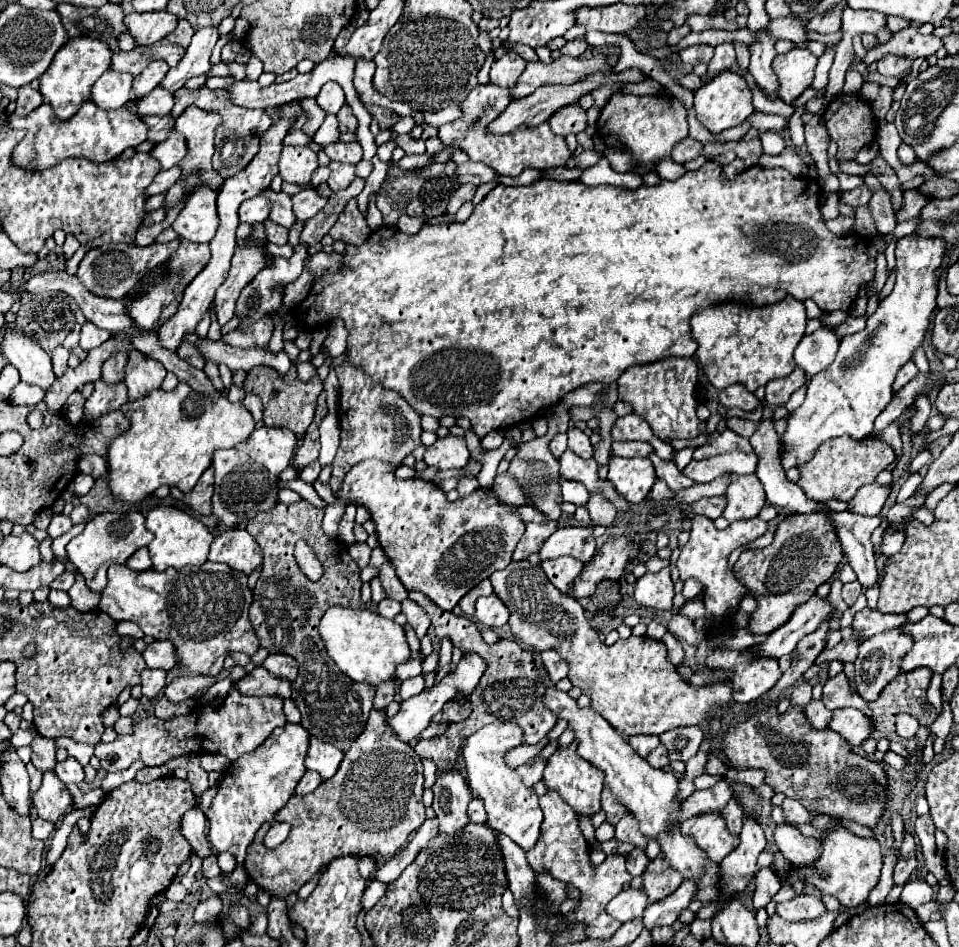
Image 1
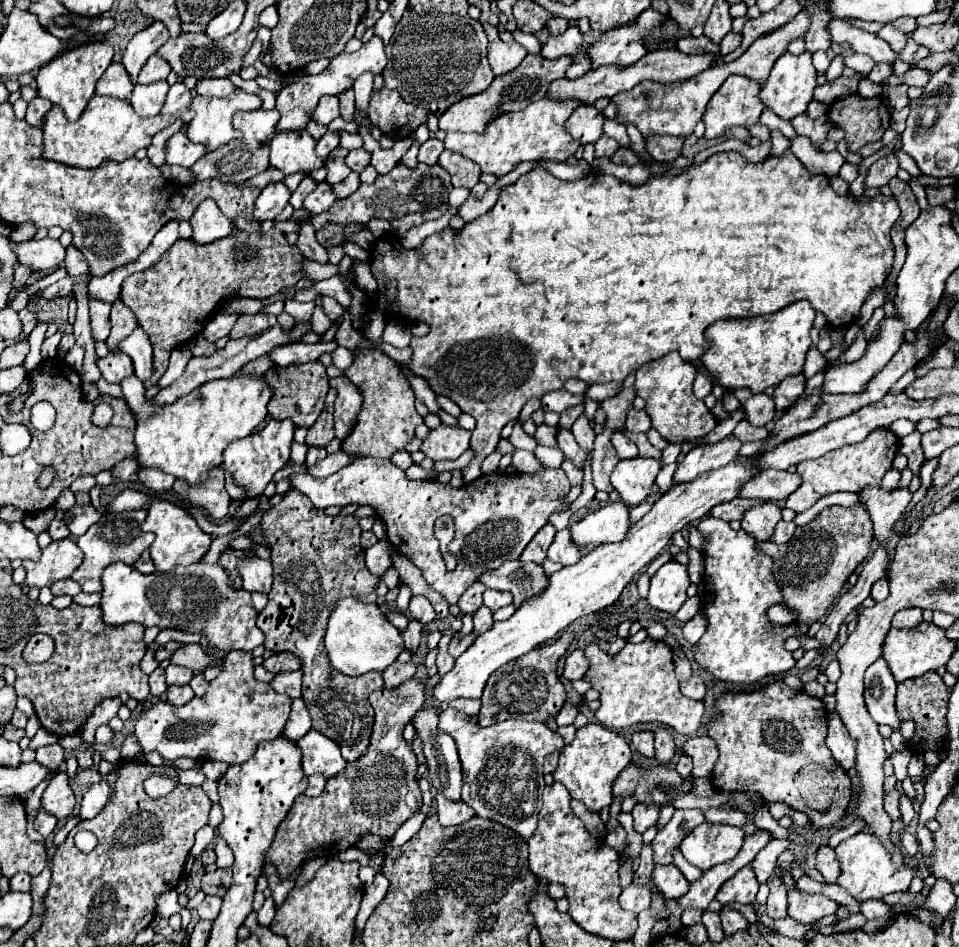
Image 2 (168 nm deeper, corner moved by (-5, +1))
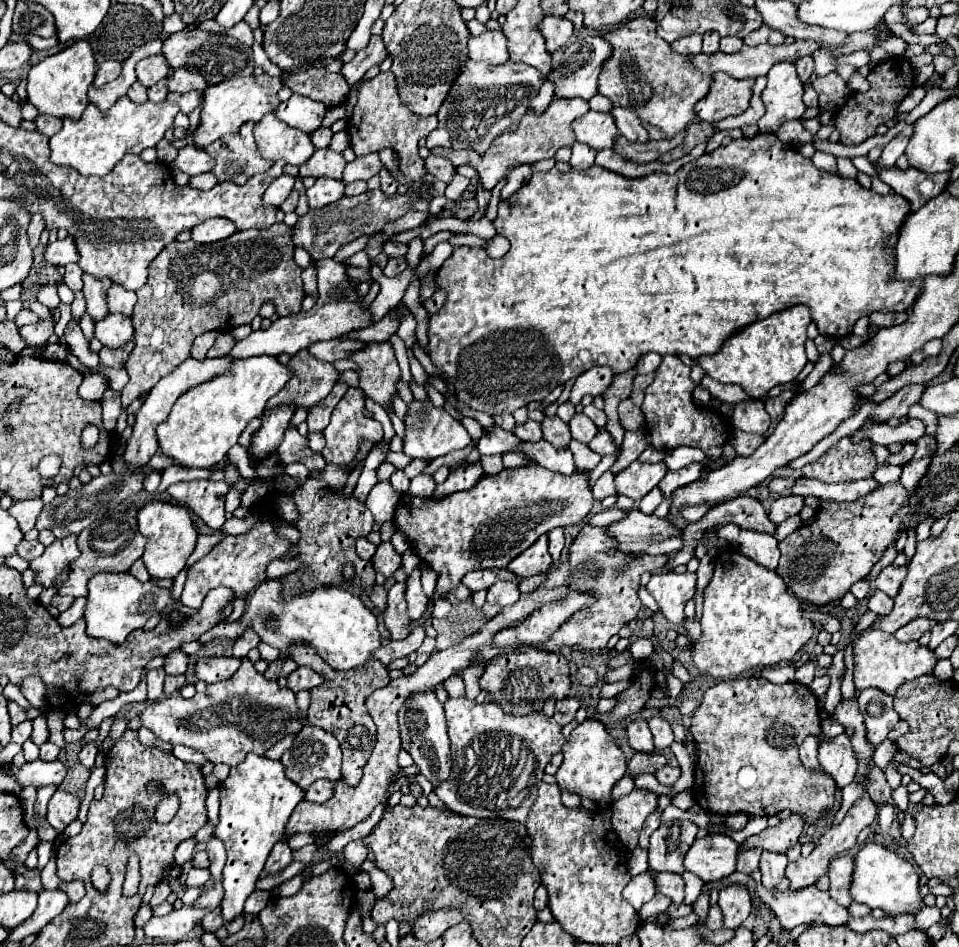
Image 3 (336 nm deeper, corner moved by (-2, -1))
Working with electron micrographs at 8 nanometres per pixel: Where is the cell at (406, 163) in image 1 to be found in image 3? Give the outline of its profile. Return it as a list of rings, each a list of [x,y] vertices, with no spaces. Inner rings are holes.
[[[454,172],[452,180],[448,182],[448,188],[446,188],[446,198],[450,198],[450,200],[460,198],[460,194],[468,188],[468,184],[470,184],[470,180],[468,180],[468,178],[464,178],[462,174]]]

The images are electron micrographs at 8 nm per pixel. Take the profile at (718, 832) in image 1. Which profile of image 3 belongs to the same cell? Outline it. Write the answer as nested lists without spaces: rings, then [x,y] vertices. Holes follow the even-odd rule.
[[[710,832],[704,838],[694,840],[684,858],[684,868],[704,882],[720,880],[736,870],[738,846],[740,844],[730,836]]]

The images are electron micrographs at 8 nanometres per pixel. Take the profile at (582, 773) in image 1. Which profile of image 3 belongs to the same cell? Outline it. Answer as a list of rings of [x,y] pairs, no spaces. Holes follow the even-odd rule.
[[[584,720],[572,730],[570,740],[566,740],[564,748],[564,762],[556,772],[556,782],[562,790],[568,790],[570,794],[578,794],[580,798],[590,798],[592,802],[610,800],[614,784],[626,774],[626,758],[622,750],[616,746],[614,738],[606,732],[604,724],[598,720]]]

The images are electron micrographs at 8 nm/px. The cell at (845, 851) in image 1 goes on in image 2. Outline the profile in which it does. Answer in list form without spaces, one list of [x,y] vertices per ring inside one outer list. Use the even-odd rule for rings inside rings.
[[[859,832],[859,834],[851,836],[849,840],[841,842],[835,848],[835,852],[841,862],[841,876],[839,876],[837,884],[843,886],[845,890],[849,890],[849,894],[859,902],[869,900],[869,898],[883,900],[887,894],[907,892],[911,886],[913,868],[909,868],[905,864],[895,866],[891,860],[891,854],[885,850],[885,846],[881,844],[881,840],[875,834]]]

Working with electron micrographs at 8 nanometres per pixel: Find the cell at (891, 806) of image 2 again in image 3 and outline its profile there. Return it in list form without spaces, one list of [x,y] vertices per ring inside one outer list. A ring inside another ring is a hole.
[[[872,768],[870,770],[870,784],[868,784],[868,792],[874,800],[874,804],[882,806],[882,804],[890,804],[892,802],[892,788],[886,782],[886,776],[880,768]]]

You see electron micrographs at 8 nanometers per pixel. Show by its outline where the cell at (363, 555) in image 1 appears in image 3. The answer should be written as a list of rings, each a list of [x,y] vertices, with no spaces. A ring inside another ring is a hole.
[[[380,542],[376,554],[372,556],[372,564],[376,572],[382,572],[386,578],[390,578],[400,568],[402,556],[394,550],[392,542]]]

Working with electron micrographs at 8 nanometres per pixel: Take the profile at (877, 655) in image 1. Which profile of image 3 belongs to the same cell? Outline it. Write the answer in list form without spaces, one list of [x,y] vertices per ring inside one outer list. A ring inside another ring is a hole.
[[[866,688],[858,694],[860,712],[864,716],[864,726],[868,732],[868,740],[872,744],[880,744],[880,740],[886,738],[886,734],[898,724],[898,714],[892,708],[894,696],[880,692],[878,688]]]

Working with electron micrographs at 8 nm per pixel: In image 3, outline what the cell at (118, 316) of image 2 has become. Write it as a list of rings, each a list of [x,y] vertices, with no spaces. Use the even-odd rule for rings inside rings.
[[[112,284],[112,288],[108,290],[108,308],[112,314],[124,314],[130,316],[132,308],[136,304],[136,294],[122,290],[118,284]]]

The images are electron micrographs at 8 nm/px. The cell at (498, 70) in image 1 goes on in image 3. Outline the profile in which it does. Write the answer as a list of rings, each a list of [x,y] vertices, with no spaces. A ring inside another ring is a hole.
[[[488,30],[482,36],[472,36],[468,42],[470,58],[476,62],[504,64],[508,62],[508,38],[500,30]]]

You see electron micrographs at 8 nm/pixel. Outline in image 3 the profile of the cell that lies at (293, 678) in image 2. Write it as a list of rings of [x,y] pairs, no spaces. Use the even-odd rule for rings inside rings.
[[[304,666],[296,668],[286,680],[288,680],[288,688],[290,688],[294,694],[298,694],[300,690],[310,690],[310,688],[322,684],[320,674],[312,672],[310,668],[304,668]]]

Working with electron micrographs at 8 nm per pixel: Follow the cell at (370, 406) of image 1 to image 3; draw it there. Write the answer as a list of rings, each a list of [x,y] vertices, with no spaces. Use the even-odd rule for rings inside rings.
[[[370,342],[362,350],[350,352],[346,358],[358,364],[356,374],[360,376],[364,394],[382,408],[392,408],[392,400],[398,396],[400,368],[390,342]]]

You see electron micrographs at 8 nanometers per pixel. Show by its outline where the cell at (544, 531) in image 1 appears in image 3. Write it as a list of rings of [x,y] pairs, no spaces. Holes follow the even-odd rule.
[[[544,534],[540,536],[540,540],[536,540],[536,544],[532,544],[532,548],[528,548],[528,552],[516,556],[516,560],[508,566],[508,570],[516,572],[516,576],[520,578],[528,578],[546,570],[550,562],[552,558],[548,554],[548,536]]]

